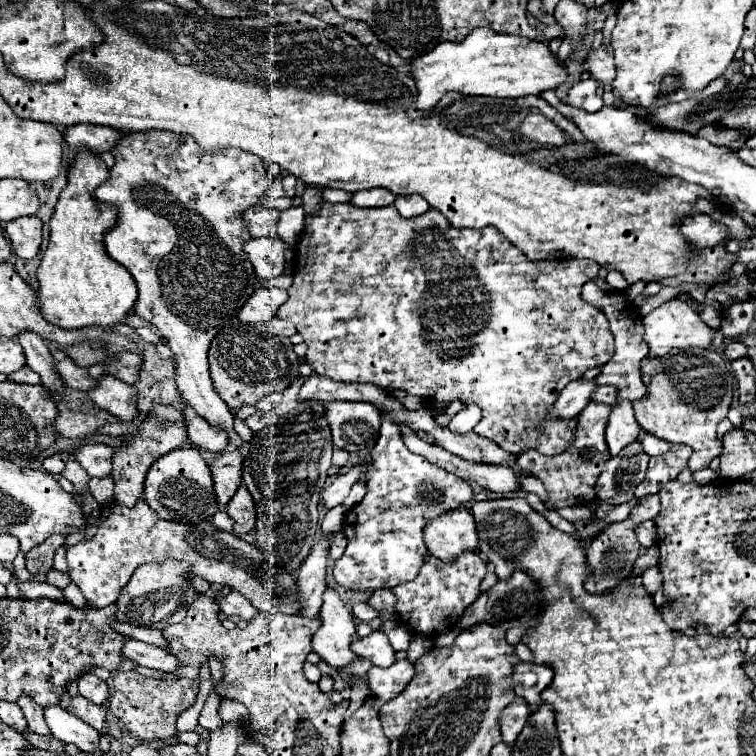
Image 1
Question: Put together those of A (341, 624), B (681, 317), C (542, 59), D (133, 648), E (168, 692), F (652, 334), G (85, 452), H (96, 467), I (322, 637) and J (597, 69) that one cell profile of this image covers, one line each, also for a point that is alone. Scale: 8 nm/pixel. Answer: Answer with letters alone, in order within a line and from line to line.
A I
B F
C
D
E
G H
J

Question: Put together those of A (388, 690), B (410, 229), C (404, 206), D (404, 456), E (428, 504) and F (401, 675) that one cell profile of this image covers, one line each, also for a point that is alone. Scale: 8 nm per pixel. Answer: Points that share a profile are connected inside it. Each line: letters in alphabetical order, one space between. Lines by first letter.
A F
B
C
D E

